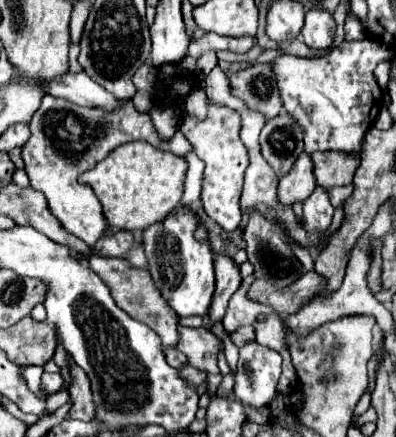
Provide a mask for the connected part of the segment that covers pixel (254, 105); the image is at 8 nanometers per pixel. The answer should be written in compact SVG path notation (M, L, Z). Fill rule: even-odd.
M256 64L236 72L230 76L230 90L250 110L264 114L264 118L274 118L282 110L278 84L270 64Z

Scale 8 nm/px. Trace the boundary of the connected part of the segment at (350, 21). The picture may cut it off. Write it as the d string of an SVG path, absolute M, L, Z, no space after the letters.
M348 12L348 16L346 16L344 30L345 39L347 41L362 40L366 38L366 30L360 26L358 16L354 16L354 14L350 14L350 12Z

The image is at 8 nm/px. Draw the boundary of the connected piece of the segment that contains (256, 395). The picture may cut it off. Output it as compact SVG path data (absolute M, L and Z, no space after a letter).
M258 342L240 348L234 396L244 406L264 410L278 396L278 378L282 374L282 356Z

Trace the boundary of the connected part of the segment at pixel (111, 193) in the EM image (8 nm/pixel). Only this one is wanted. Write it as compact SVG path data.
M130 142L118 146L108 158L84 172L80 182L94 190L110 226L142 232L146 226L164 220L178 206L184 192L186 168L186 160L172 152L164 152L148 142Z

